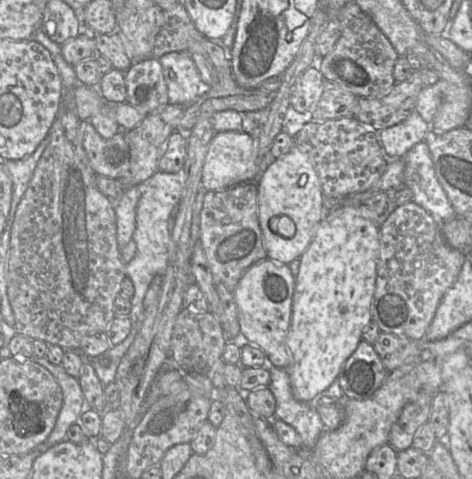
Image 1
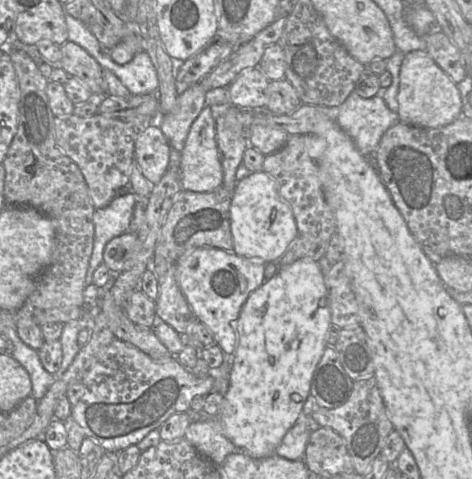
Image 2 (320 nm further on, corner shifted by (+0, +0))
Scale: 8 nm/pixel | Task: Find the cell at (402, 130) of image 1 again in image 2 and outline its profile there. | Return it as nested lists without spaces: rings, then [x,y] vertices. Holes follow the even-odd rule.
[[[352,92],[347,99],[338,106],[337,124],[352,139],[359,153],[365,157],[374,154],[382,135],[393,124],[399,121],[397,113],[391,111],[382,97],[375,95],[362,98]]]

